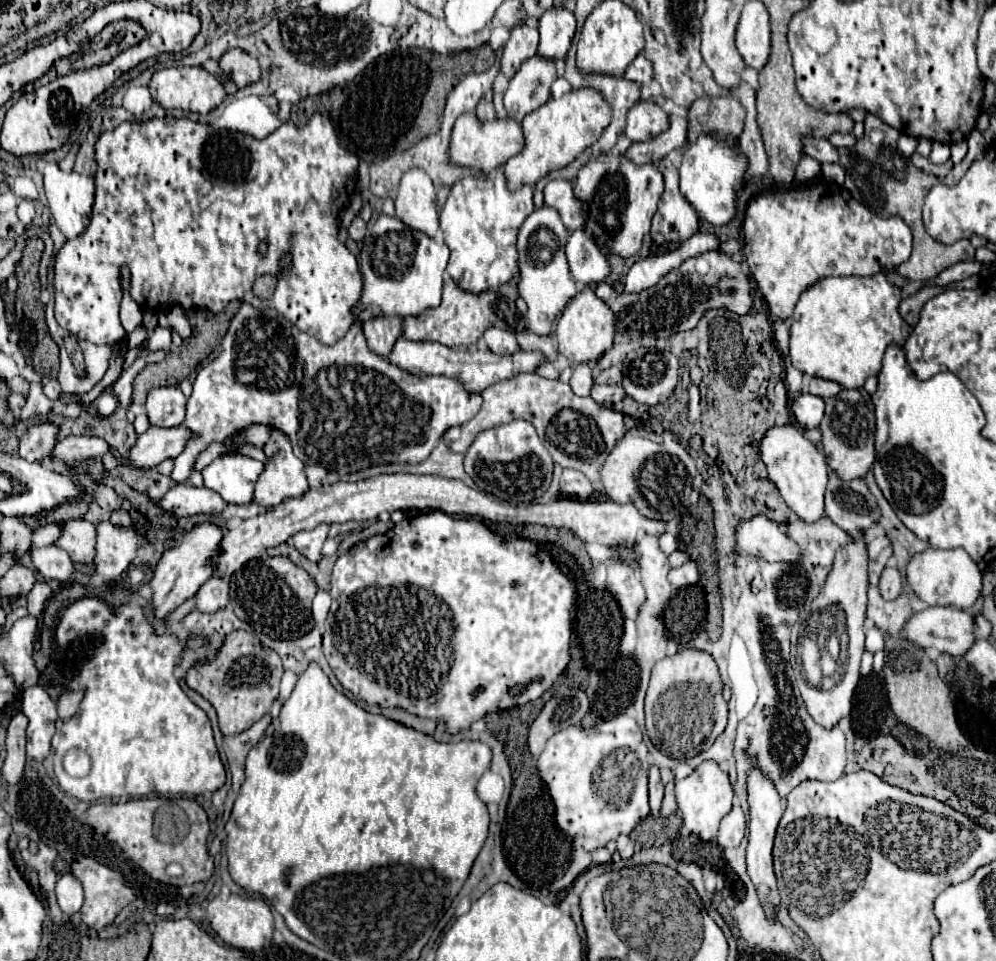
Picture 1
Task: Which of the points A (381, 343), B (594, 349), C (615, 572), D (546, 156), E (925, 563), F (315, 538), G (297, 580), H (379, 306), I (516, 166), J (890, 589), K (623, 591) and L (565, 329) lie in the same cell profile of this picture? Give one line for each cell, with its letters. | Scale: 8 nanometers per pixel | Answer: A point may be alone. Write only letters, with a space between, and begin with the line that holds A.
A
B L
C K
D I
E
F
G
H
J

